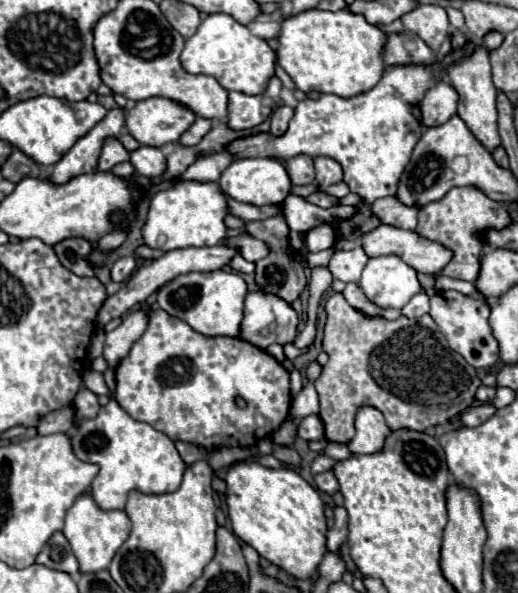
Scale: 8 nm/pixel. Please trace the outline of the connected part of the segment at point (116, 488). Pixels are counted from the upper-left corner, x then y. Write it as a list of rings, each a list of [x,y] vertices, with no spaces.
[[[110,399],[94,419],[80,419],[68,435],[74,455],[80,461],[94,461],[100,467],[92,481],[90,495],[104,511],[124,509],[128,491],[132,489],[142,493],[170,493],[180,487],[186,465],[180,459],[174,441],[152,425],[132,419],[114,399]]]

